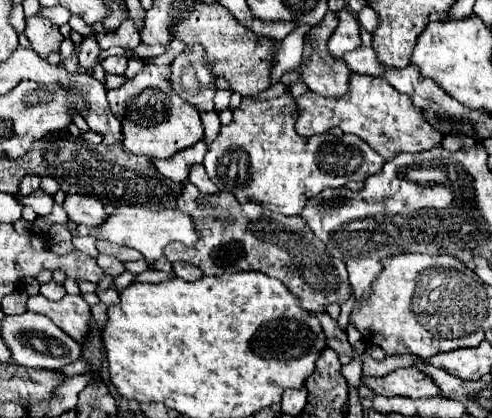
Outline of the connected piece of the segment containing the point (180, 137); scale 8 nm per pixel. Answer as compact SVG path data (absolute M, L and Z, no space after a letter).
M149 64L121 88L107 90L111 112L121 120L123 126L123 146L133 154L169 158L175 152L203 140L203 124L197 108L179 98L165 76L169 76L169 66Z

